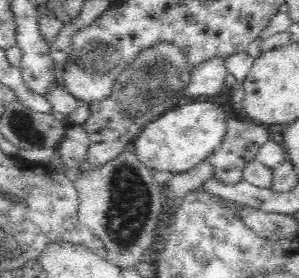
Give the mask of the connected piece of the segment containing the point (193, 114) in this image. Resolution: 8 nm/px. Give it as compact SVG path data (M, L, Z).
M211 101L187 103L169 109L151 123L132 142L137 157L152 170L170 171L173 174L189 171L205 161L223 143L227 131L227 114Z

